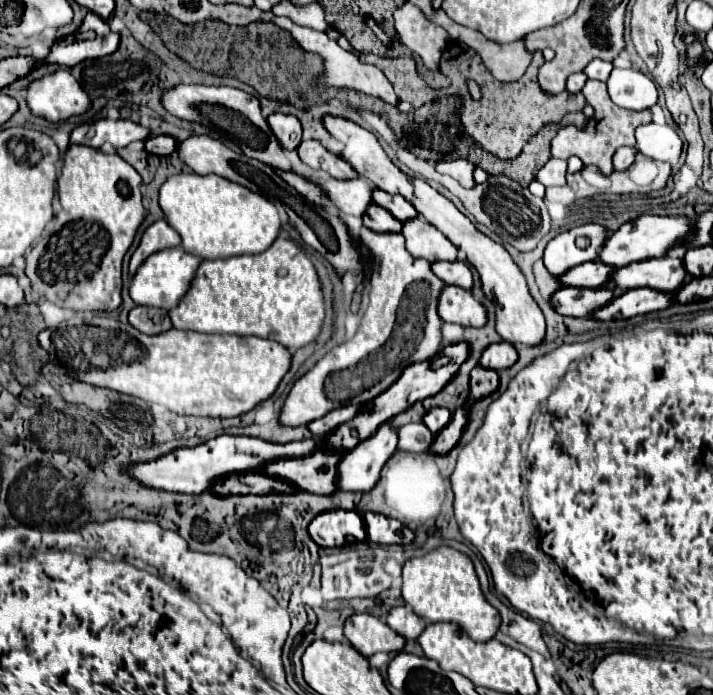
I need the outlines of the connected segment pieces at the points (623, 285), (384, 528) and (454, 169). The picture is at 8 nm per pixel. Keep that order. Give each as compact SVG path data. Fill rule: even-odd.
M662 256L650 258L644 262L634 262L632 266L624 266L616 270L612 276L612 284L618 290L632 288L654 288L662 292L676 292L688 278L682 258L678 256Z
M366 512L364 514L366 520L366 532L368 532L368 540L376 542L376 544L402 544L402 524L386 518L384 514L374 514L374 512Z
M450 160L450 162L438 162L436 170L440 174L448 174L454 180L458 180L464 188L472 188L476 186L474 182L474 164L468 160Z

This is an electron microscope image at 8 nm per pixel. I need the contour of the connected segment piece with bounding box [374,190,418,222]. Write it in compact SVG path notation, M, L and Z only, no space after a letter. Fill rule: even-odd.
M374 190L374 204L386 208L394 218L398 218L400 222L408 222L412 218L418 216L416 208L402 196L392 196L388 192L382 190Z

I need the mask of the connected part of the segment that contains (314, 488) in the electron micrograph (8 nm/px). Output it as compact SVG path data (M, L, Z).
M318 450L306 458L292 458L272 462L262 468L262 472L294 482L300 490L314 494L336 492L336 462L344 454L328 454L328 450Z

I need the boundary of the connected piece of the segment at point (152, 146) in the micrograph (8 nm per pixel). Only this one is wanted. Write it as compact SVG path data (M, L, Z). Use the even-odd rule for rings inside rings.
M150 136L144 142L144 148L148 154L156 154L156 156L168 156L176 150L176 140L172 136Z

